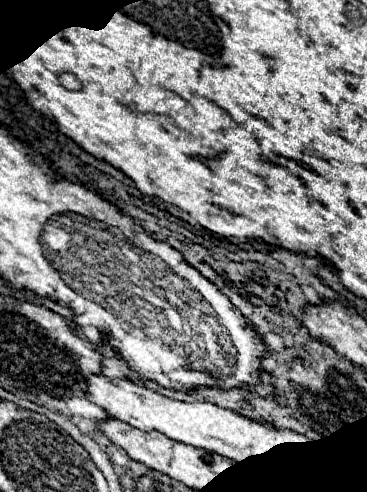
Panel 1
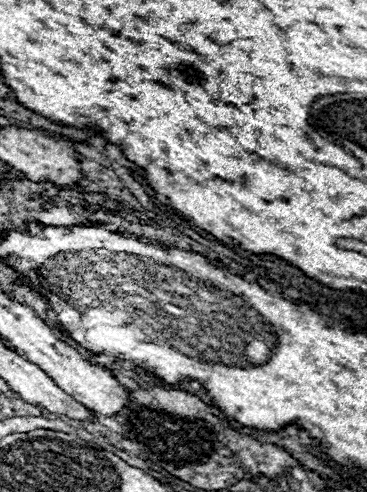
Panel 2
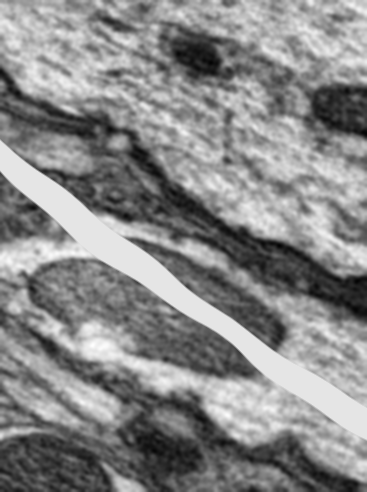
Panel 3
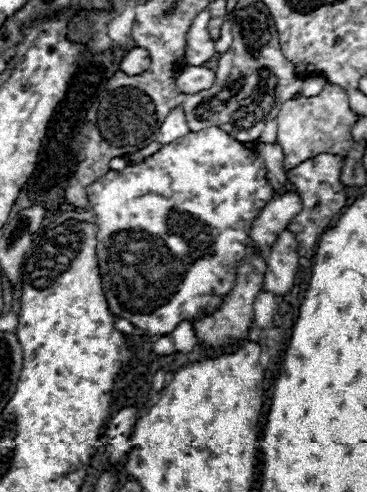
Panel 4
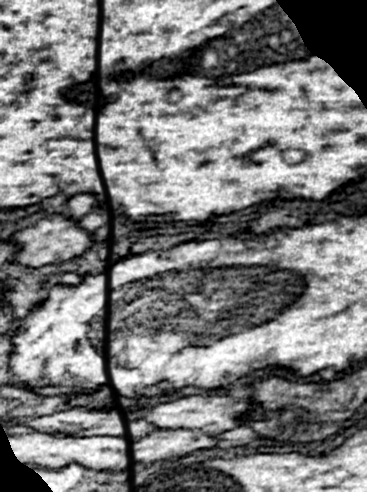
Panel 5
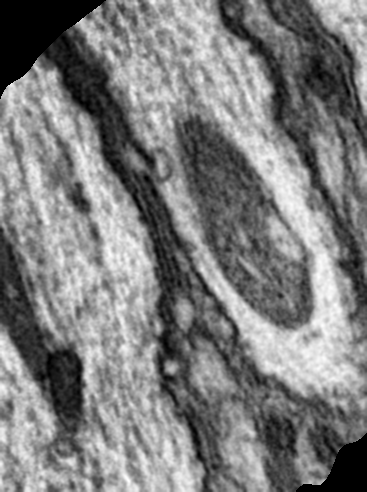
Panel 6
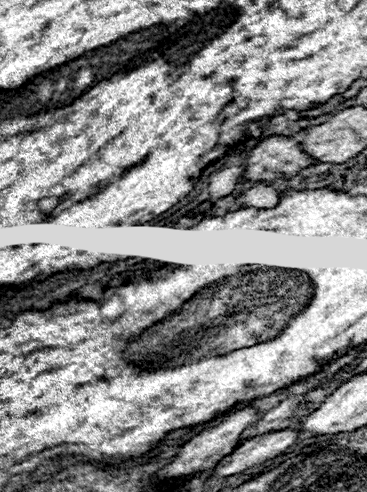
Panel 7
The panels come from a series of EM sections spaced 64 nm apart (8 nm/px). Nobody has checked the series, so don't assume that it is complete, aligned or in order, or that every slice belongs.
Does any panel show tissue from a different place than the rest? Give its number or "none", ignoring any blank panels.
4

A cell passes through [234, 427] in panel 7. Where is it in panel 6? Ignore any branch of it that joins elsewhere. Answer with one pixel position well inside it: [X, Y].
[326, 140]

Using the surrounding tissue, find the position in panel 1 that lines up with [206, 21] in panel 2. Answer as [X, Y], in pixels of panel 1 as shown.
[364, 111]

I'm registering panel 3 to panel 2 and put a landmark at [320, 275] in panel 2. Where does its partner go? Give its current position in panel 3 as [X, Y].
[326, 266]

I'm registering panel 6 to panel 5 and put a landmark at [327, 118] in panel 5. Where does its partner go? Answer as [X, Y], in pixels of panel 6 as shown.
[20, 134]

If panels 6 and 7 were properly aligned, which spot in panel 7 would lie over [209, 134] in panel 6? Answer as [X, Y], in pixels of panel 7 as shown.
[126, 368]

